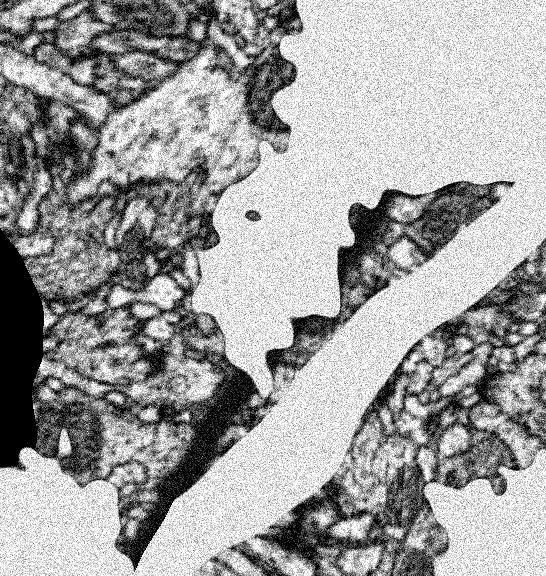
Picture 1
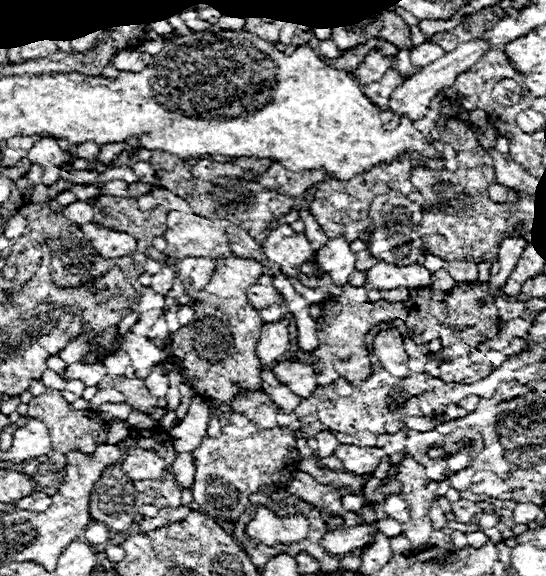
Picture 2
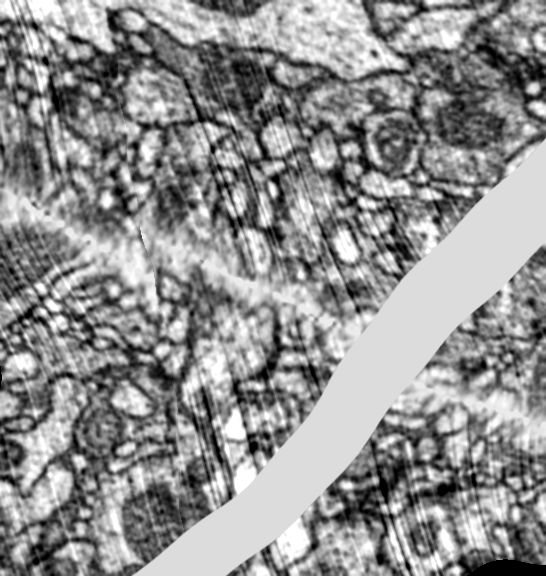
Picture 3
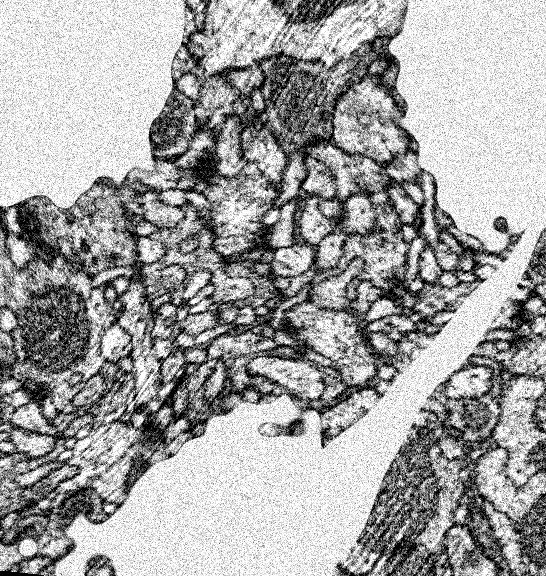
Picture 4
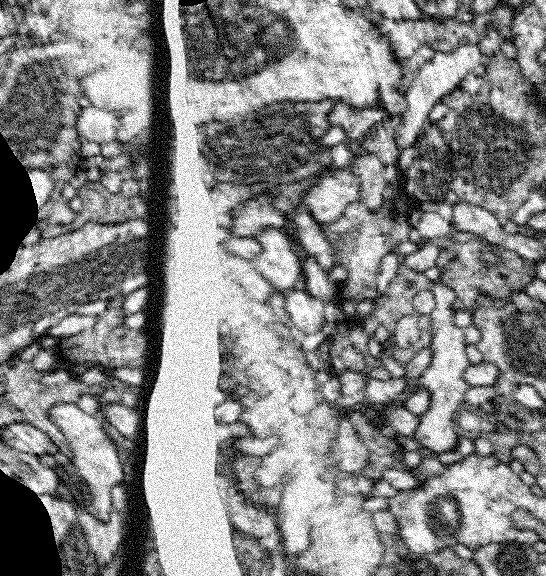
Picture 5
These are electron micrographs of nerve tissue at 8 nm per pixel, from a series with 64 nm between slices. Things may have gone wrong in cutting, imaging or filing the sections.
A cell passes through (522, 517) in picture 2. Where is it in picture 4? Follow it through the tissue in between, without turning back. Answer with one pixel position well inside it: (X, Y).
(48, 409)

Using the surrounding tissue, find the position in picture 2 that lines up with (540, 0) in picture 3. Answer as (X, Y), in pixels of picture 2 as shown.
(497, 52)

